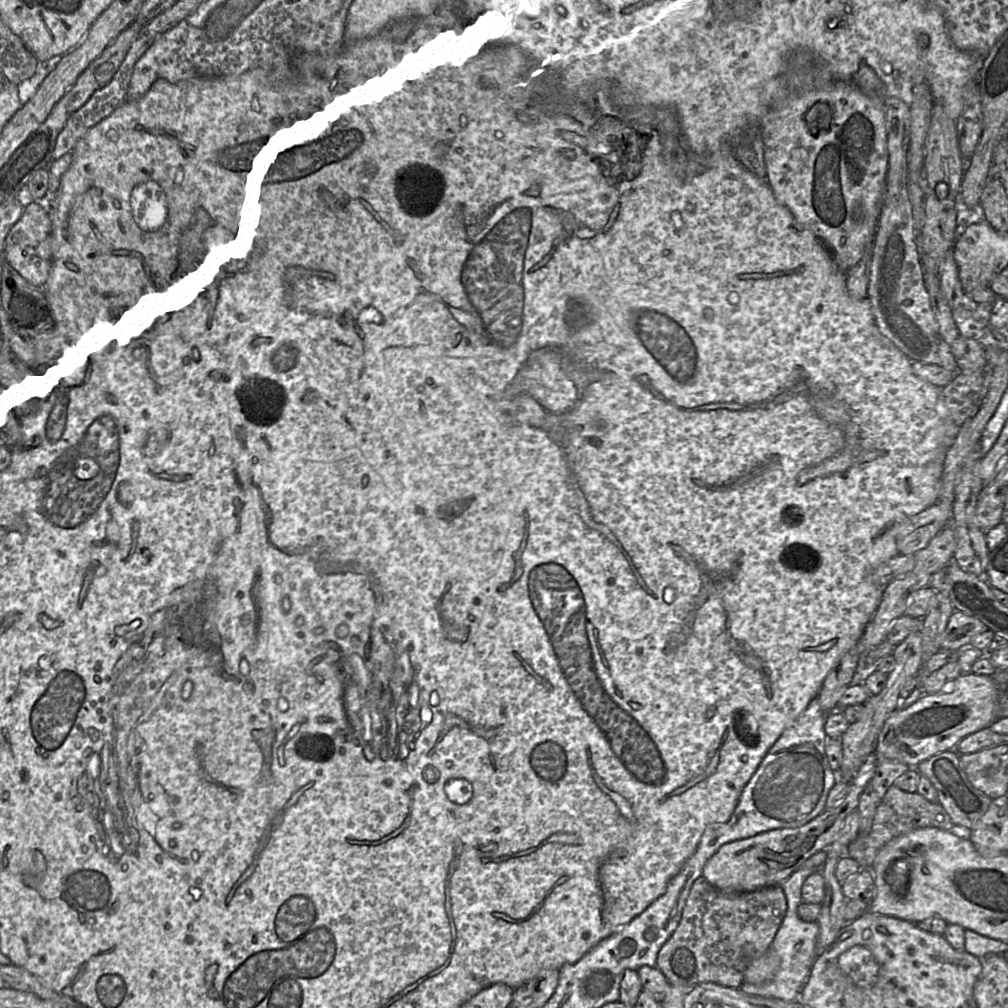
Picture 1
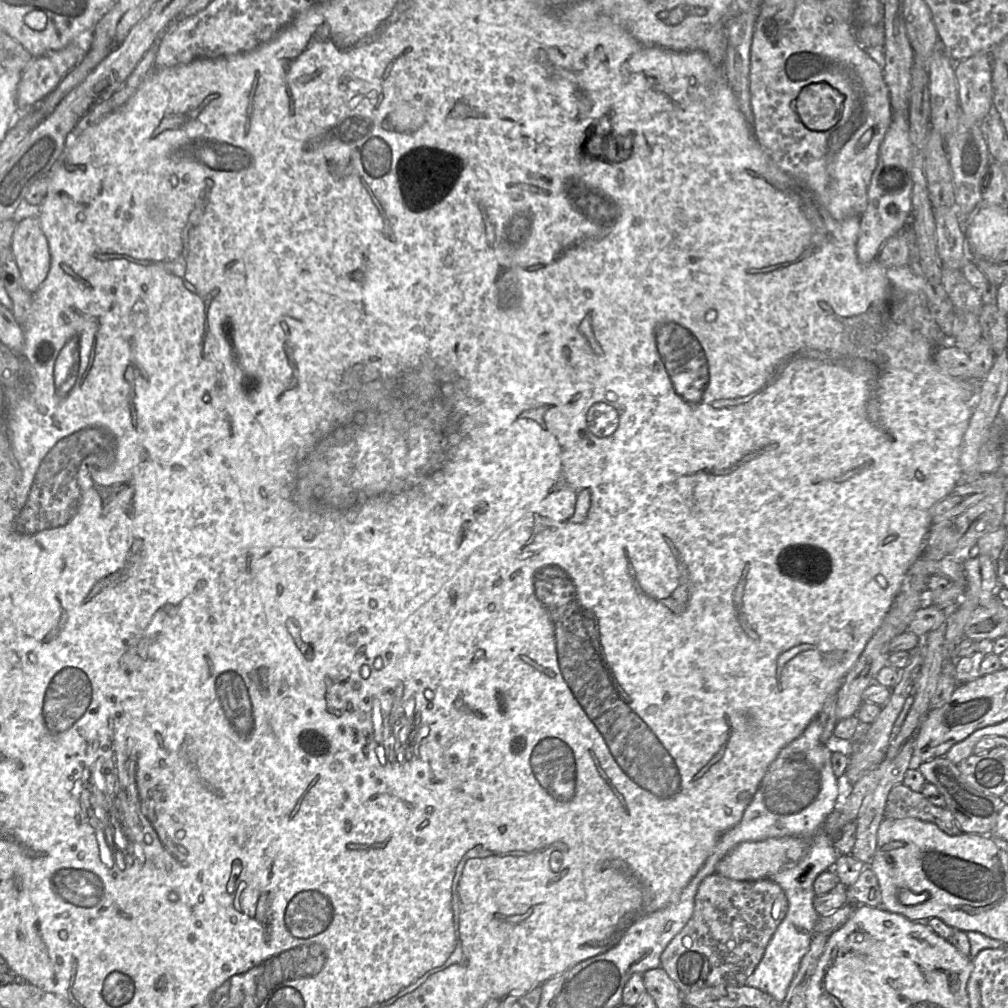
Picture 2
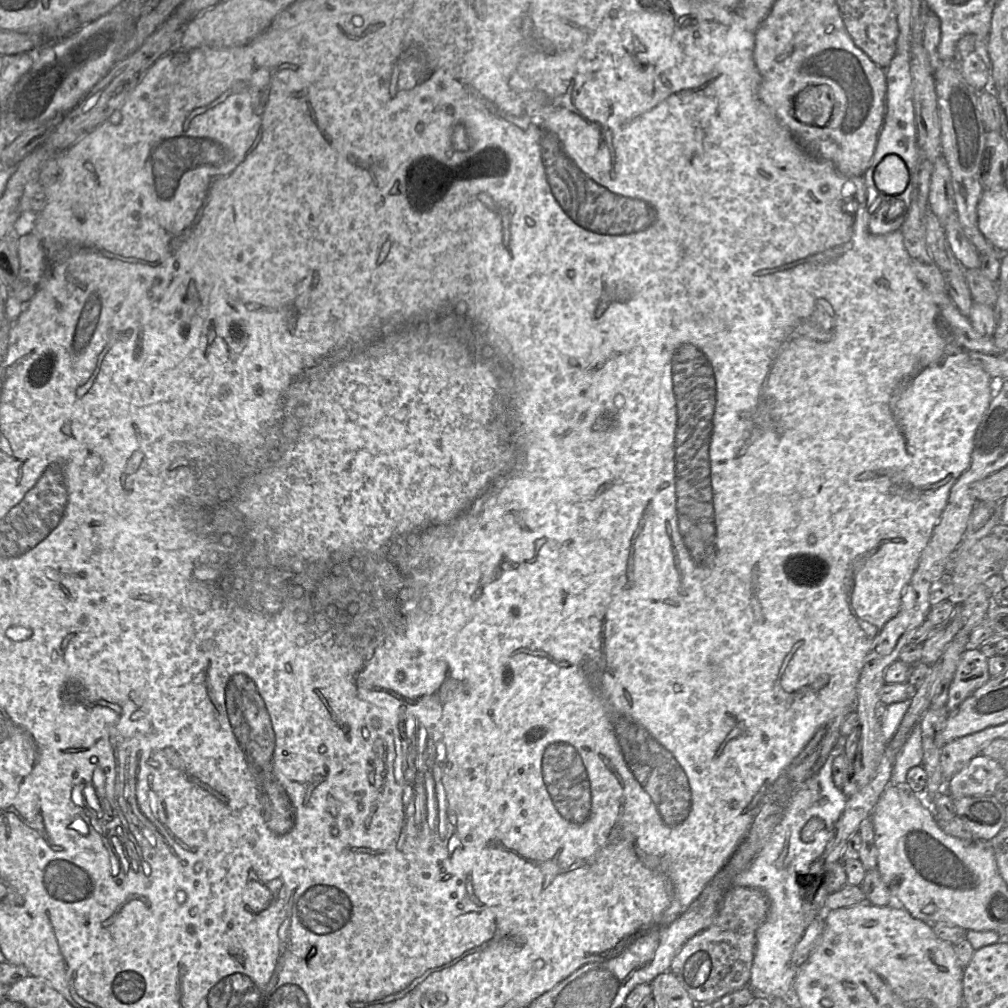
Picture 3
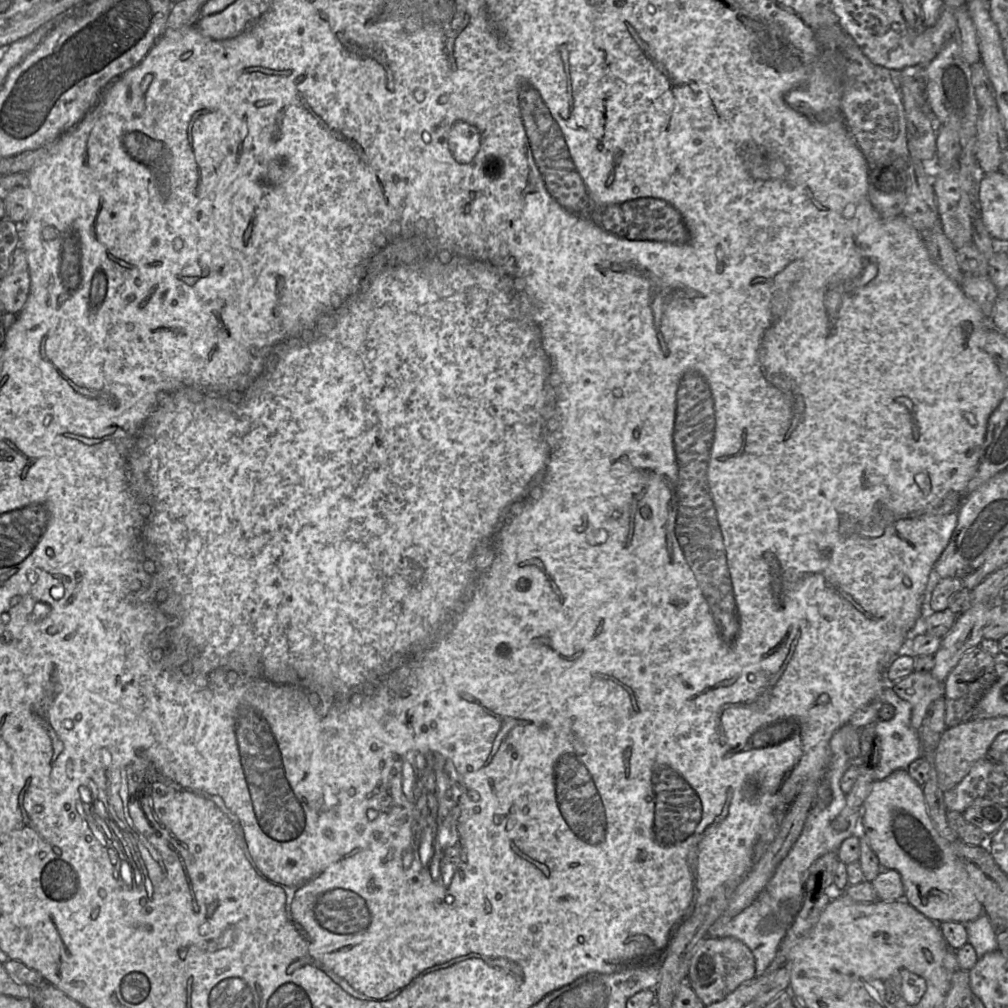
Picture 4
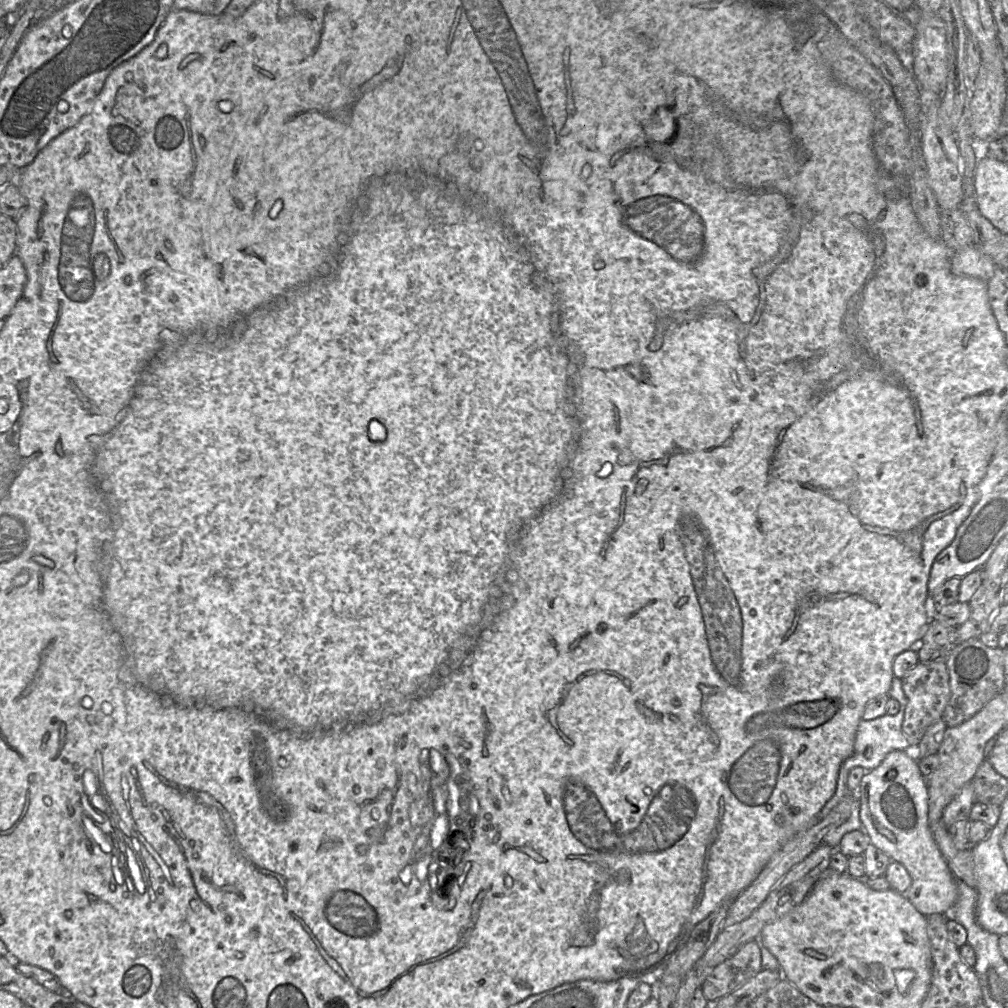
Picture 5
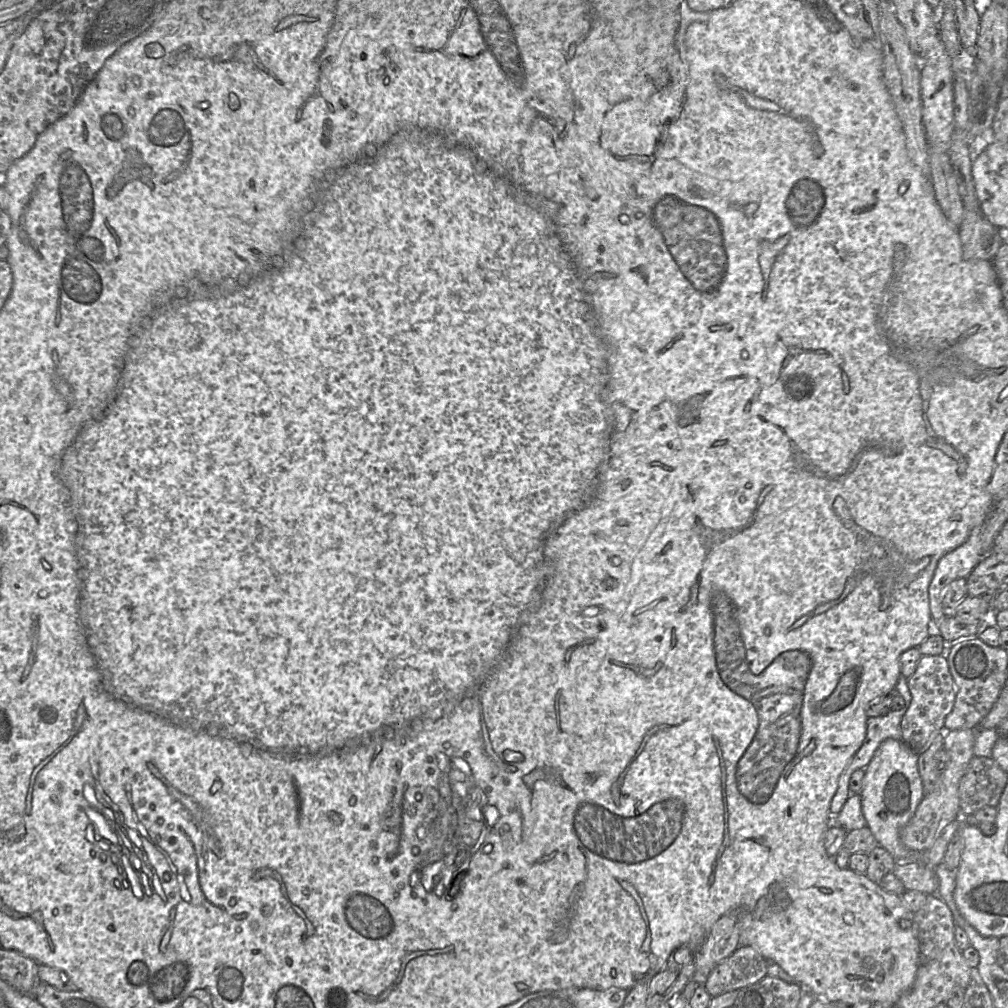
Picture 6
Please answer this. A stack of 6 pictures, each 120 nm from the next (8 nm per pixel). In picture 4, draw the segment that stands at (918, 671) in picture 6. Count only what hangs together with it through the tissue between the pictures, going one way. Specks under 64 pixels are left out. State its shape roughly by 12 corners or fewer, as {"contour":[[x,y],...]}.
{"contour":[[913,671],[891,683],[912,706],[919,729],[928,707],[945,686],[930,672]]}

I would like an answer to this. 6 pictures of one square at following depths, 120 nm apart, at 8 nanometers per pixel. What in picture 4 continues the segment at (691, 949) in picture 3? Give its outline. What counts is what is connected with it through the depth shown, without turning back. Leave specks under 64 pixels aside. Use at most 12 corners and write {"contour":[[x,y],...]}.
{"contour":[[734,937],[693,948],[686,982],[704,1005],[755,977],[755,958]]}

